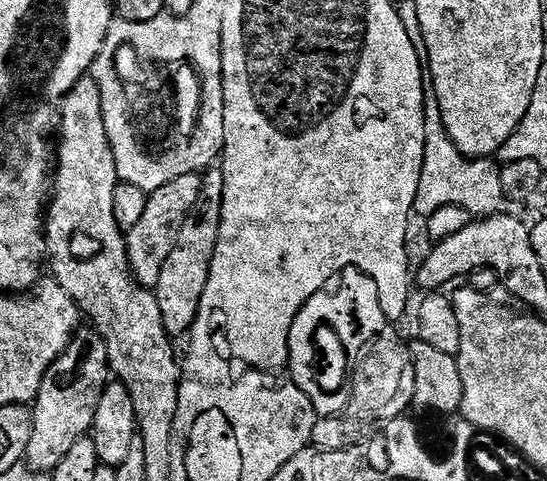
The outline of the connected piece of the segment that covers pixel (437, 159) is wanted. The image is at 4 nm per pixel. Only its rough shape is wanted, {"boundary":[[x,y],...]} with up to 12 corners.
{"boundary":[[425,95],[425,147],[413,214],[458,206],[474,219],[525,206],[503,192],[501,166],[464,158],[439,100]]}

